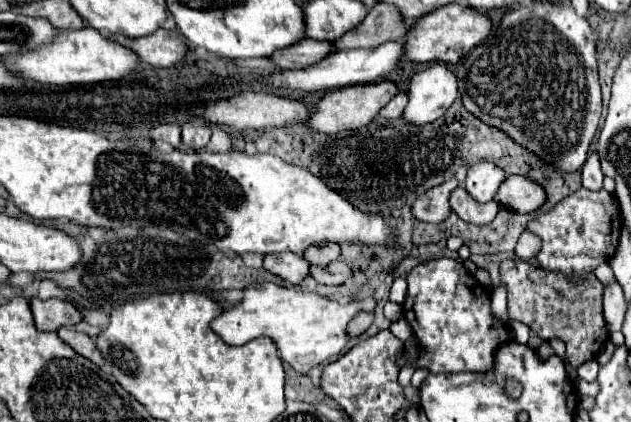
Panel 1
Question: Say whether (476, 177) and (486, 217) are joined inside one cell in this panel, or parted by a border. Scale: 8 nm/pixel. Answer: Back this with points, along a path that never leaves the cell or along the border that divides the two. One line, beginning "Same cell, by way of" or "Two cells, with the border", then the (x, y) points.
Two cells, with the border (463, 184), (466, 188), (466, 191), (475, 200), (477, 200), (477, 202), (485, 203), (493, 200)

